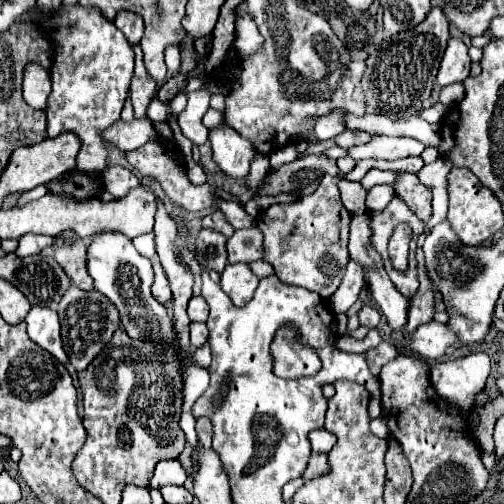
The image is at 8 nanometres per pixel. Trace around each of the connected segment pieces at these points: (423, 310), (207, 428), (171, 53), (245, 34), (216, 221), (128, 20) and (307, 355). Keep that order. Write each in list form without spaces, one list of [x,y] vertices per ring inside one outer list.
[[[417,248],[416,260],[420,288],[418,288],[416,296],[410,298],[410,308],[408,308],[408,334],[412,334],[420,324],[430,322],[432,316],[434,316],[434,292],[432,292],[432,284],[430,284],[430,280],[426,276],[422,249]]]
[[[198,420],[196,422],[196,434],[198,434],[198,440],[202,442],[202,446],[210,448],[210,442],[212,442],[212,422],[210,420]]]
[[[168,46],[166,54],[164,54],[164,60],[166,60],[166,66],[170,72],[176,72],[178,66],[180,66],[180,52],[178,52],[178,46]]]
[[[242,12],[242,16],[238,18],[238,24],[236,24],[236,30],[238,30],[238,40],[236,40],[236,48],[240,52],[240,60],[252,52],[256,52],[256,48],[262,46],[264,38],[258,34],[256,30],[256,24],[254,20]]]
[[[212,210],[212,214],[202,218],[202,226],[204,228],[214,228],[218,232],[222,232],[226,238],[230,238],[234,234],[232,224],[228,224],[228,220],[224,220],[224,214],[220,210]]]
[[[120,12],[120,16],[116,16],[114,24],[118,30],[124,32],[126,40],[130,44],[140,42],[142,32],[144,32],[144,20],[140,20],[140,16],[136,16],[134,12]]]
[[[288,328],[278,330],[270,352],[274,360],[274,374],[282,378],[300,378],[300,376],[312,376],[320,370],[320,360],[316,352],[308,346],[300,346],[294,342],[294,332]]]

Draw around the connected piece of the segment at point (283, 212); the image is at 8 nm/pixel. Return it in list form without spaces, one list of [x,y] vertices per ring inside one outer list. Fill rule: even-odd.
[[[322,176],[314,194],[292,204],[272,204],[262,212],[258,218],[258,228],[264,234],[262,260],[274,266],[282,282],[314,290],[322,298],[328,298],[336,292],[346,272],[350,220],[350,212],[340,202],[336,178]]]

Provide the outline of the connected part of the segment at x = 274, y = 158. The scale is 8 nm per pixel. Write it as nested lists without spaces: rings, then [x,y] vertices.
[[[288,144],[288,146],[278,148],[276,152],[272,152],[272,156],[270,156],[270,168],[280,168],[282,164],[292,162],[292,160],[296,160],[296,158],[298,158],[296,148],[294,148],[292,144]]]

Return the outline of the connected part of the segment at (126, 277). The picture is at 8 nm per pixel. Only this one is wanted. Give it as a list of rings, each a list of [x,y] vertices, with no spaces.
[[[118,232],[96,234],[88,246],[88,272],[94,278],[94,288],[108,296],[108,300],[112,300],[112,304],[118,308],[122,328],[128,336],[132,336],[132,340],[176,346],[176,330],[172,326],[172,318],[166,312],[164,304],[160,304],[150,292],[150,286],[154,282],[152,264],[134,248],[130,238]]]

